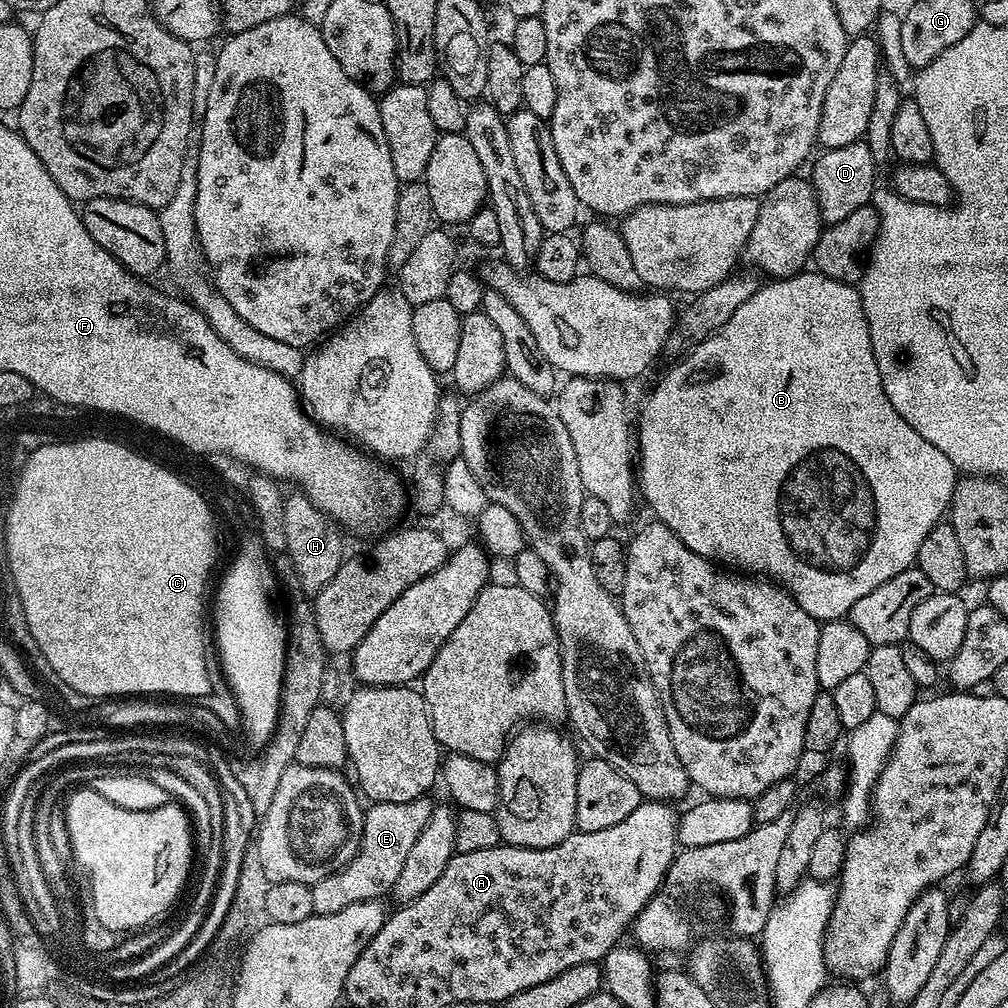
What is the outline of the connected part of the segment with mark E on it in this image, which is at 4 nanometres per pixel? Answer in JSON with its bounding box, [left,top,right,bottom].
[310,798,434,915]

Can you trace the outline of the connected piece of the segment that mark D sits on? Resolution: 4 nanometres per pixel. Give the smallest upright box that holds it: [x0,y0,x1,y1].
[810,139,878,225]

